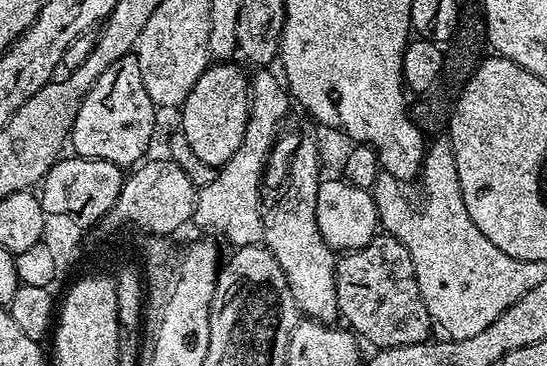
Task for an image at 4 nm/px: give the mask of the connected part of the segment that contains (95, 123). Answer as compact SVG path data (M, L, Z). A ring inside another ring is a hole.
M138 56L117 59L101 73L101 79L87 92L71 128L69 145L78 156L109 161L120 167L135 167L148 156L156 137L156 105L145 91Z

